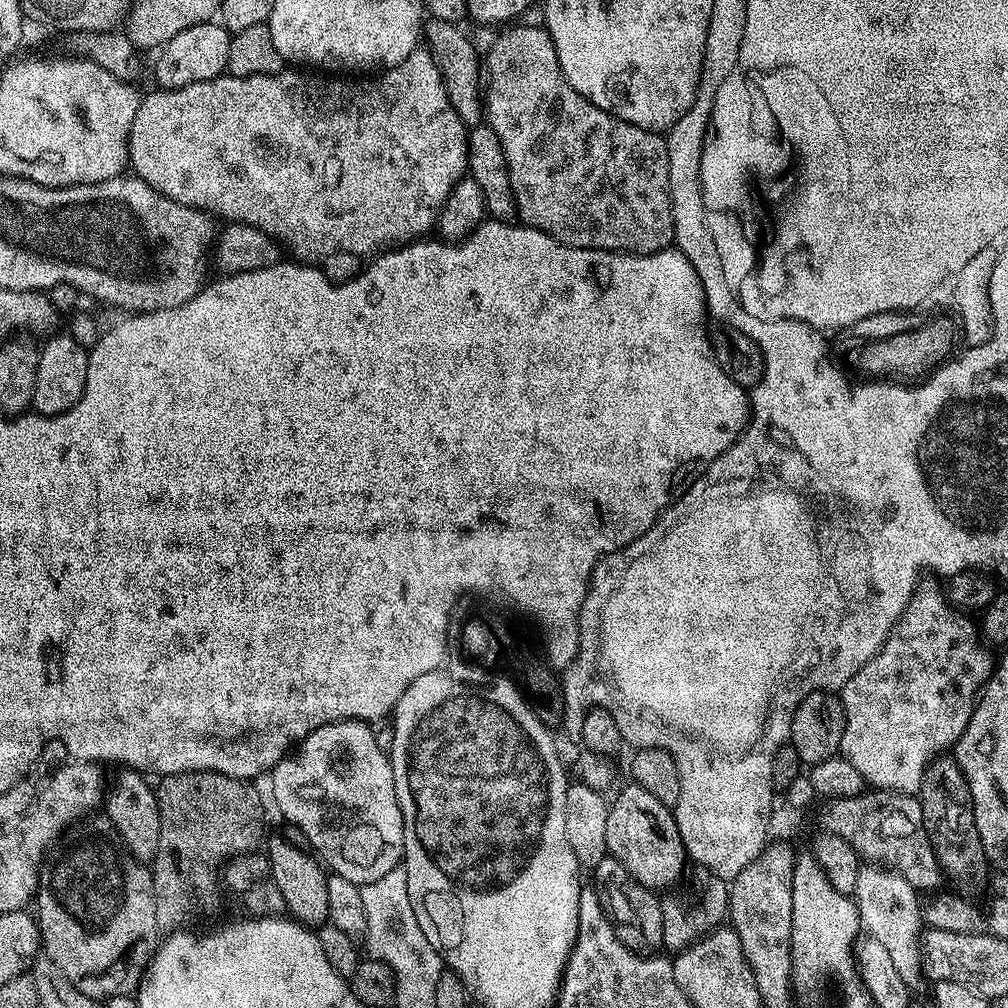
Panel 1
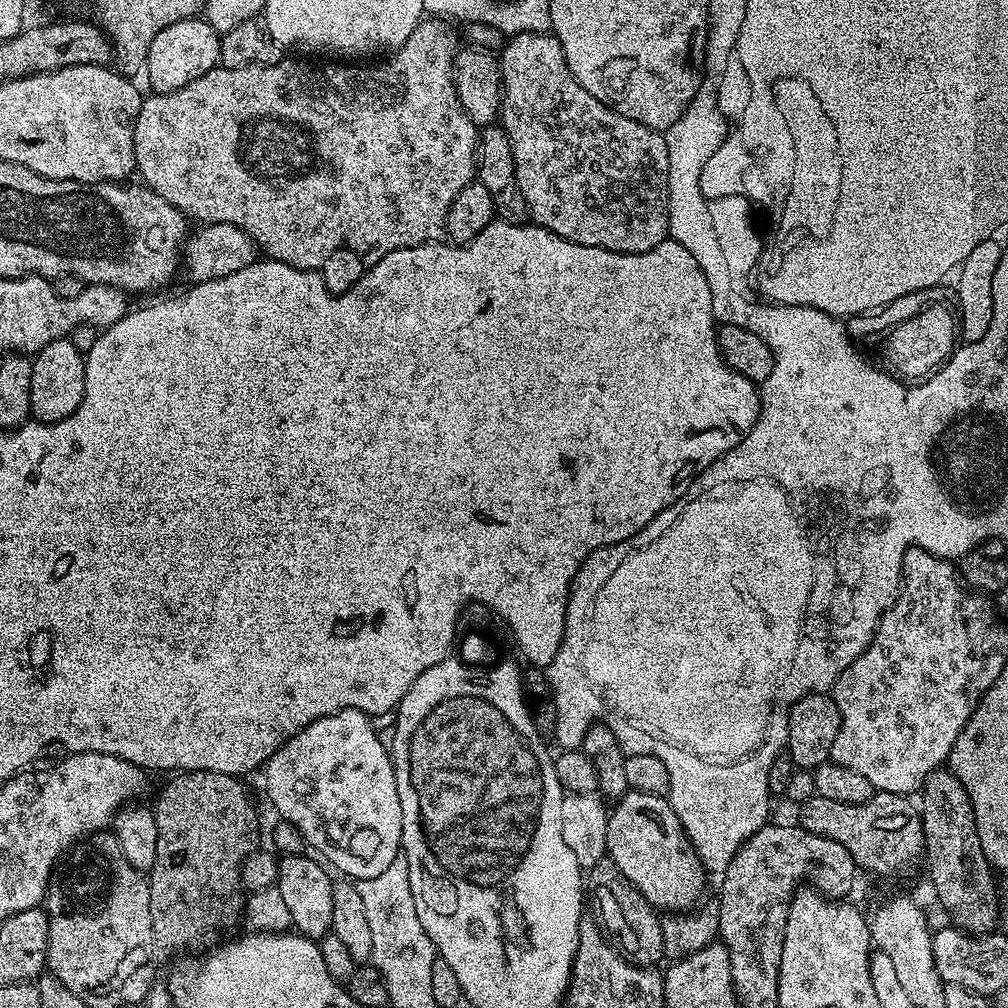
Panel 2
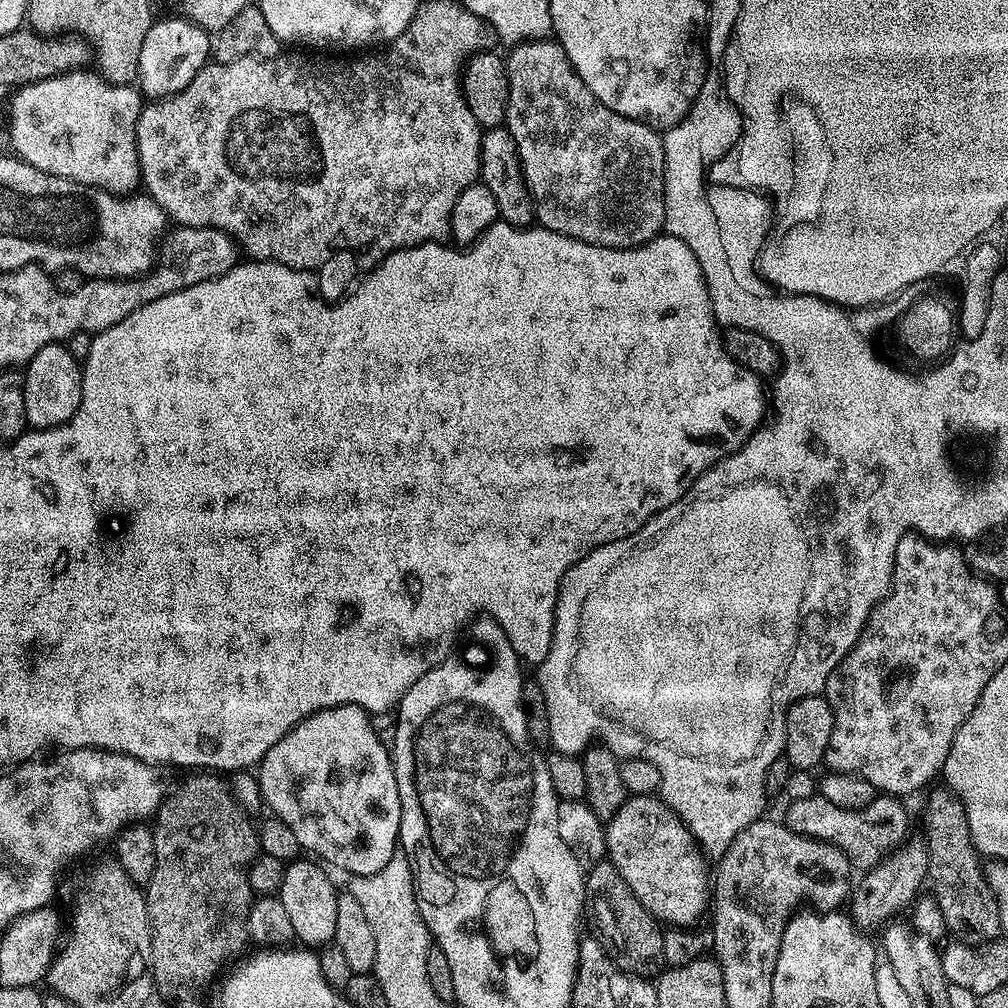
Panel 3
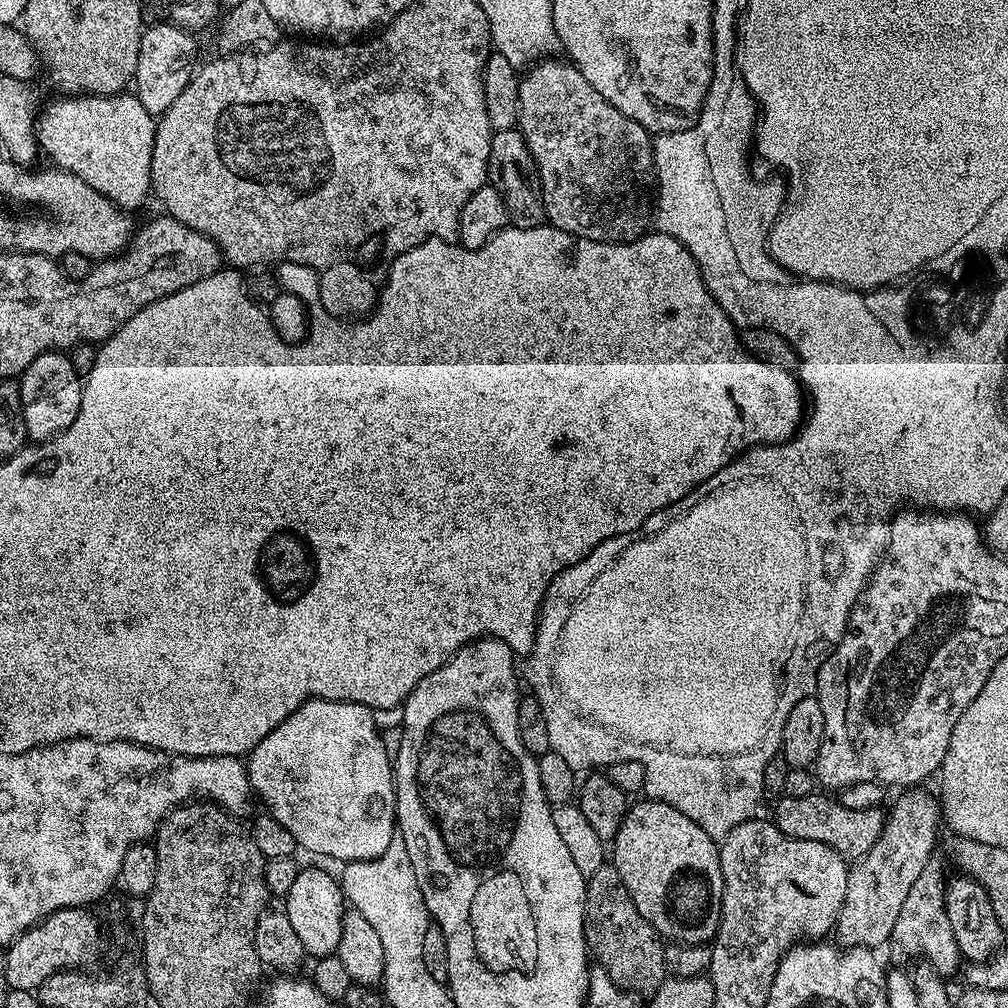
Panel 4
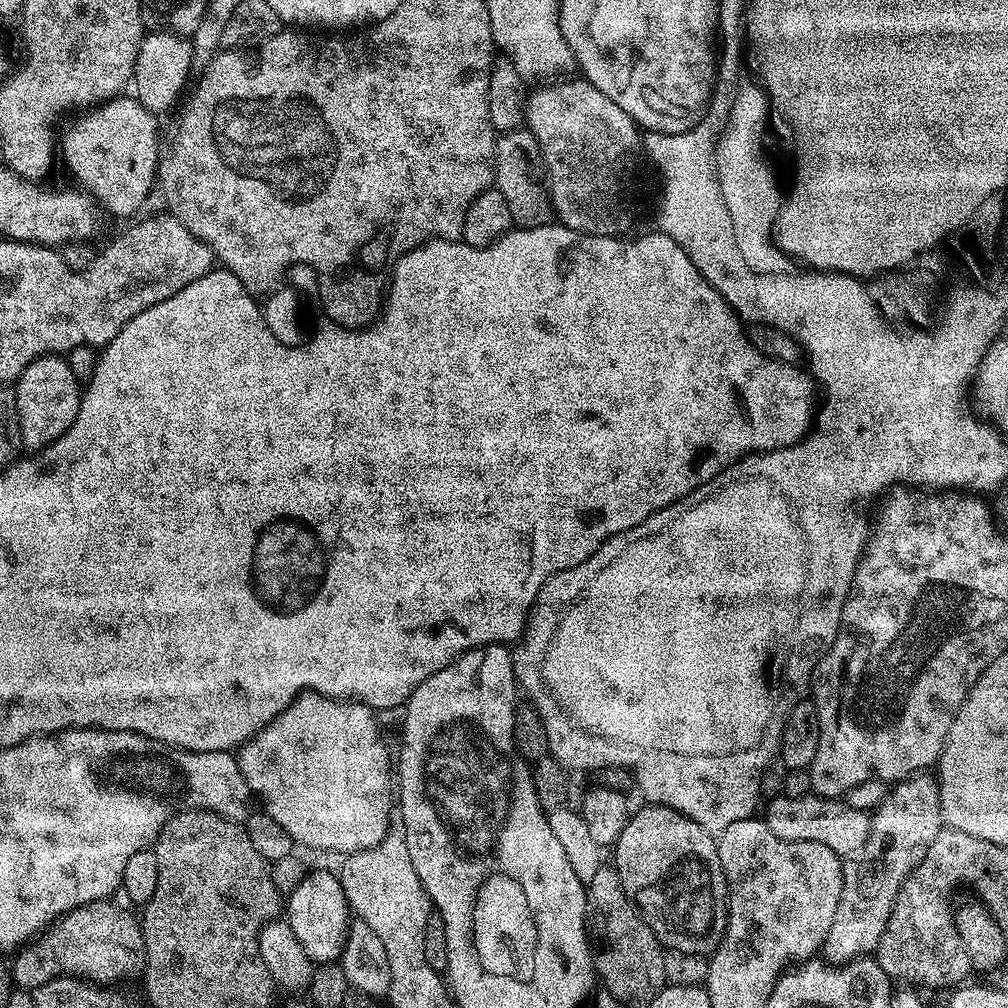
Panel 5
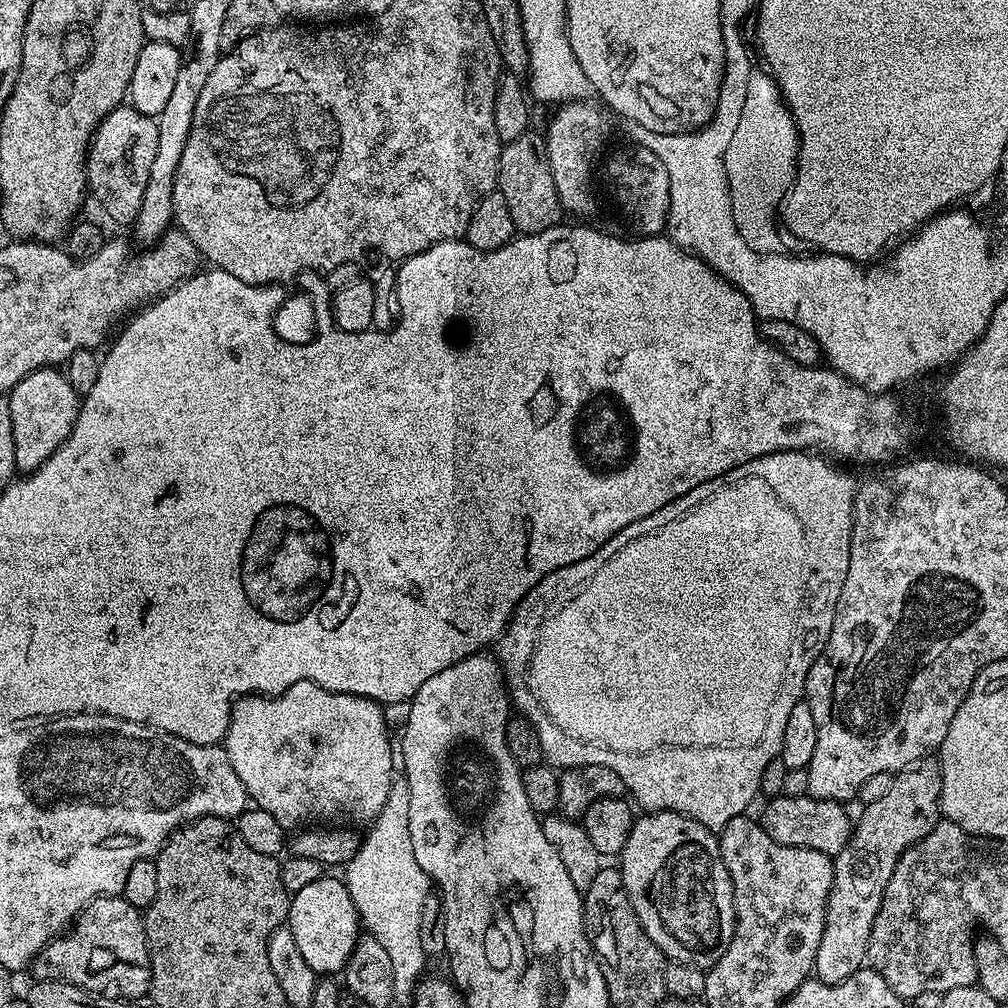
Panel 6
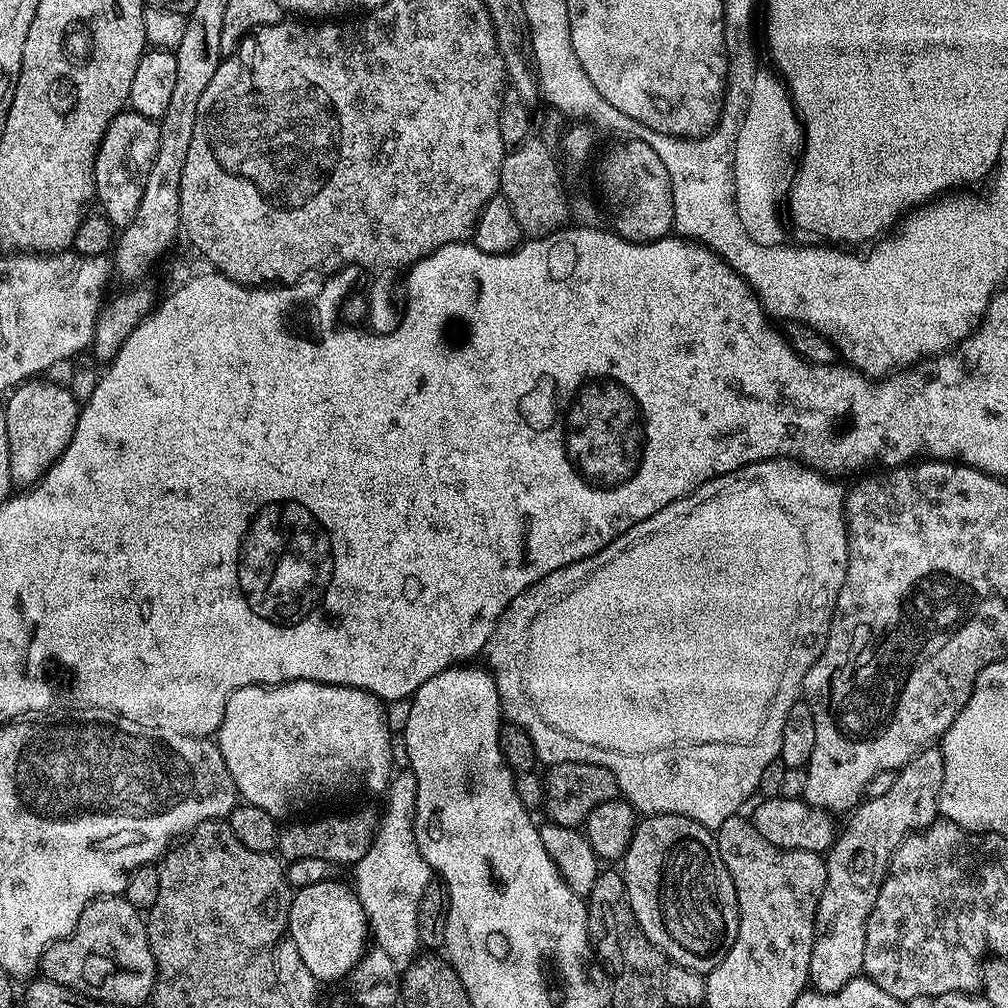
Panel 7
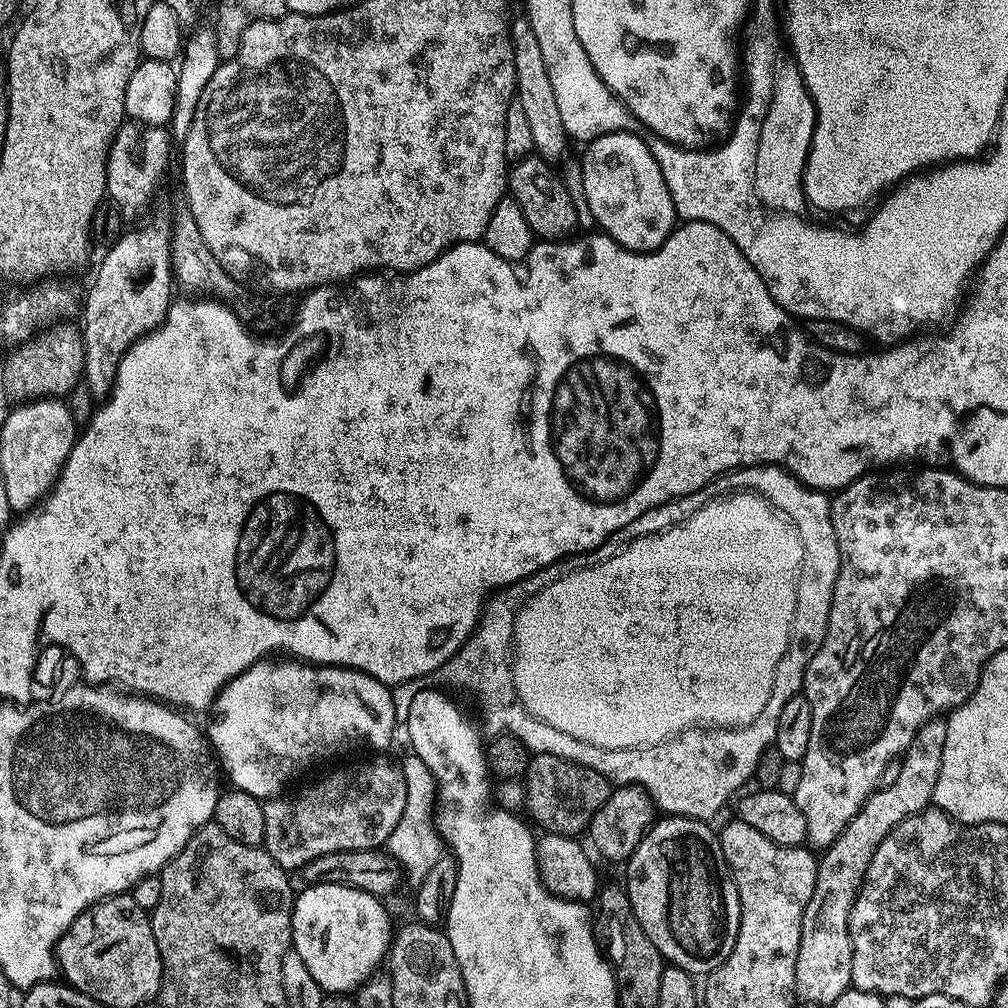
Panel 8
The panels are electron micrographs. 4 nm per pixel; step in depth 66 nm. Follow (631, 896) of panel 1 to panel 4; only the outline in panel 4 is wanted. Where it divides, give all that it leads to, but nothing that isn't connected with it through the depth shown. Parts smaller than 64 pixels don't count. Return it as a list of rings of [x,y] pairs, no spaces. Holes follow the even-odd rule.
[[[606,862],[594,874],[587,877],[584,886],[584,938],[588,942],[591,955],[599,967],[610,974],[612,981],[624,992],[631,992],[640,998],[651,998],[661,988],[666,979],[664,970],[665,941],[656,932],[642,914],[638,914],[638,906],[630,898],[618,870]]]

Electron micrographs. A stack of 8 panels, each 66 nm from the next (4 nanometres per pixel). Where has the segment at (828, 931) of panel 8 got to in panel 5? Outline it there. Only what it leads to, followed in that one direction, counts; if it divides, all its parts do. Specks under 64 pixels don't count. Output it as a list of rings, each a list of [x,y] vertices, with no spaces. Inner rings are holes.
[[[917,774],[901,780],[889,791],[888,797],[871,813],[868,821],[868,837],[855,856],[843,861],[844,881],[842,882],[841,900],[838,902],[834,922],[830,925],[822,947],[822,956],[833,966],[848,964],[875,953],[878,942],[886,928],[886,922],[892,913],[892,907],[898,896],[902,882],[926,858],[930,842],[938,838],[945,827],[942,806],[940,805],[940,781],[932,774]]]

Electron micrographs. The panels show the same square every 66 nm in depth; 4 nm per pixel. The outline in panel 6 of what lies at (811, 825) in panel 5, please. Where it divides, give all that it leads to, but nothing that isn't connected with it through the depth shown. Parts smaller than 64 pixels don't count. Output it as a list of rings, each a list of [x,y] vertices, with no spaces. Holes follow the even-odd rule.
[[[778,795],[771,797],[764,808],[764,818],[762,825],[766,834],[775,842],[781,843],[782,846],[790,847],[808,847],[810,850],[821,851],[822,854],[831,858],[836,857],[839,852],[846,846],[846,842],[852,836],[854,827],[853,817],[848,817],[848,812],[843,803],[839,800],[815,800],[813,796],[786,796]]]

